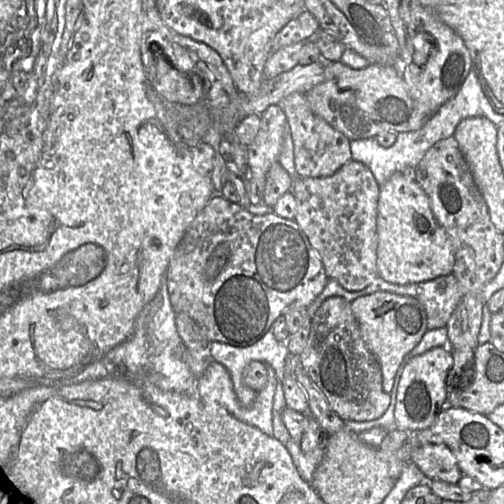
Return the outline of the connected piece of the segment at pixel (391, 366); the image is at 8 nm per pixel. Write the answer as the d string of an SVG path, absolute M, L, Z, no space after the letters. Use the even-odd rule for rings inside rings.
M384 291L358 297L350 303L350 306L357 320L360 336L381 368L383 390L390 393L403 358L418 345L428 330L425 308L411 296Z

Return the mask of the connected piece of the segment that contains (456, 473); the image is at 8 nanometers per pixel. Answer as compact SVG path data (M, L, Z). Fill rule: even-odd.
M428 443L411 452L411 460L426 479L437 479L457 484L462 472L451 450L445 444Z

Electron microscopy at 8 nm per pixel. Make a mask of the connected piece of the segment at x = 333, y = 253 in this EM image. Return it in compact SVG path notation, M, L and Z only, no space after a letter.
M351 159L333 175L321 178L293 177L291 192L296 201L295 222L306 234L317 252L328 278L335 279L348 291L359 291L369 286L379 275L377 270L377 206L379 185L371 170Z

